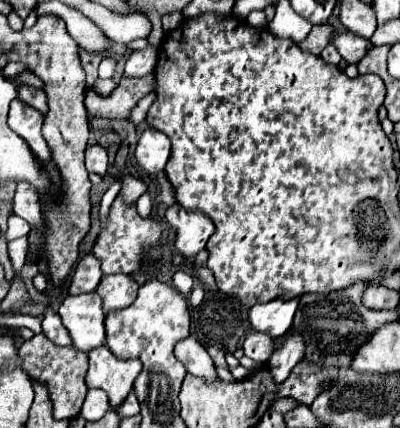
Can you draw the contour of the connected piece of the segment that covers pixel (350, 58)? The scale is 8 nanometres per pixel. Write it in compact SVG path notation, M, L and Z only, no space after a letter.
M342 32L342 34L332 36L330 44L338 50L338 54L342 56L346 64L356 64L370 48L370 42L366 38L352 32Z

